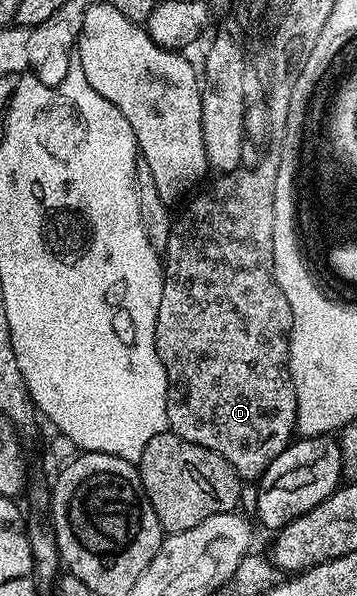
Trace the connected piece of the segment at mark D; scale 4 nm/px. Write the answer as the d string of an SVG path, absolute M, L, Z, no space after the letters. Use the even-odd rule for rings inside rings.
M273 154L269 162L259 160L254 166L218 173L217 179L210 184L209 190L203 191L202 194L194 193L188 199L189 207L181 215L173 218L171 236L163 252L165 283L159 304L159 316L155 324L155 344L159 352L159 360L165 366L169 381L169 395L167 396L169 430L180 438L206 446L219 456L223 456L223 460L227 460L227 464L231 464L231 468L235 468L235 472L243 480L260 479L261 473L269 467L271 460L275 460L275 456L279 456L279 452L286 450L290 442L294 441L297 429L297 397L293 387L293 378L289 374L289 333L293 330L293 313L291 304L287 304L287 296L283 296L283 288L279 288L273 275L272 234L275 228L275 215L272 212L272 206L275 200L278 168L277 154Z

